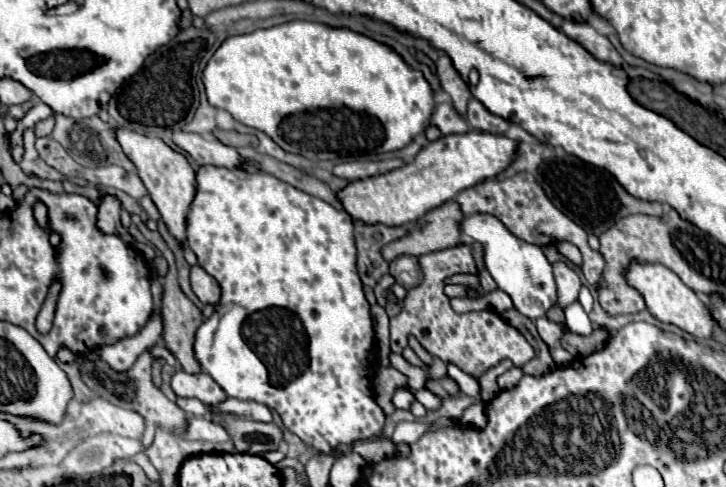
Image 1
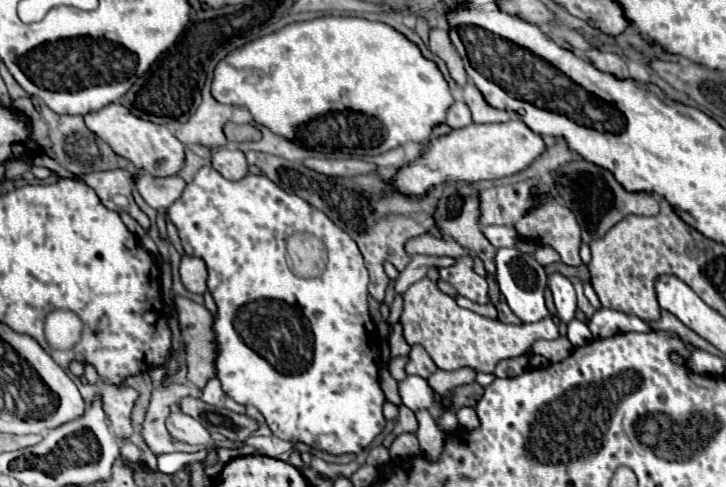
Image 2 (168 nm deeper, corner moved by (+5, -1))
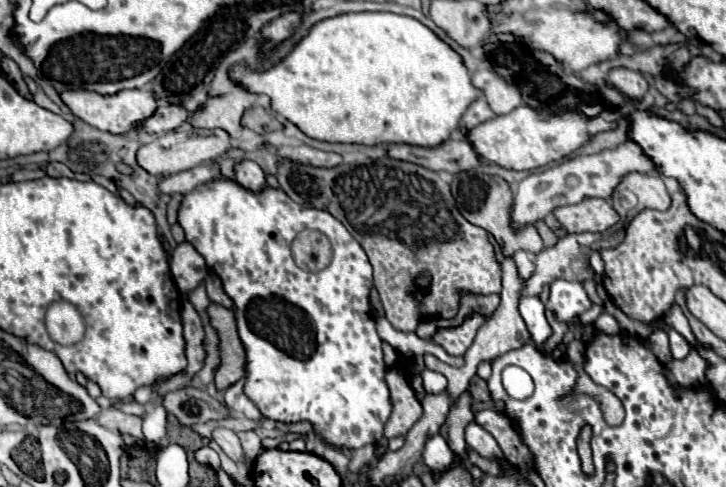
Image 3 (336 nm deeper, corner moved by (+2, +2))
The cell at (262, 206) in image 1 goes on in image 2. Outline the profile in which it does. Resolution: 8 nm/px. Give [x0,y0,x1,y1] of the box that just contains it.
[167,166,385,456]

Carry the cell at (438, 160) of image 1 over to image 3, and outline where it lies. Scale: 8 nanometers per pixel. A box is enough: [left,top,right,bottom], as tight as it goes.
[466,105,612,171]

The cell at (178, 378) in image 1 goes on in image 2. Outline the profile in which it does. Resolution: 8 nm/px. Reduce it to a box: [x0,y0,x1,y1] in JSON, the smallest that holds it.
[201,378,245,414]

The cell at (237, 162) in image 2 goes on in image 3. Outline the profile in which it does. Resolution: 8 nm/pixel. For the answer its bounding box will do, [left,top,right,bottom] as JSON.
[234,161,266,191]

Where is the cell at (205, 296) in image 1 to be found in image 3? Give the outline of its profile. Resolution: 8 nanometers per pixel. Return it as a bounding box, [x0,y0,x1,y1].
[170,241,208,293]

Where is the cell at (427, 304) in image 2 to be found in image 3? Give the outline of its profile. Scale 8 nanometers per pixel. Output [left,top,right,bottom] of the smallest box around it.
[430,311,488,357]

